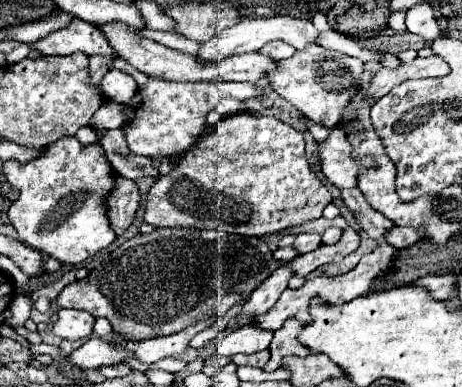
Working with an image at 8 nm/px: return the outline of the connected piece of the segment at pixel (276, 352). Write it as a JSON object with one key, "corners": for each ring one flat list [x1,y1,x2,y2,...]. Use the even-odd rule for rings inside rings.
{"corners":[[285,321,281,329,275,331,275,337,269,345,271,361,265,365,265,371,275,371,283,365,285,357,307,357,309,349,299,343,297,333,303,329,303,323,299,321]]}

